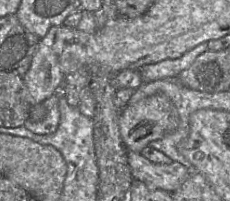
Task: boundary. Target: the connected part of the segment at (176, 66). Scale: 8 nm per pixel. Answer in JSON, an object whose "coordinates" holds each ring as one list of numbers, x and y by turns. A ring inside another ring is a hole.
{"coordinates":[[203,42,179,58,165,59,157,63,144,65,139,68,144,83,168,77,177,77,179,73,187,69,195,59,208,50,207,42]]}

